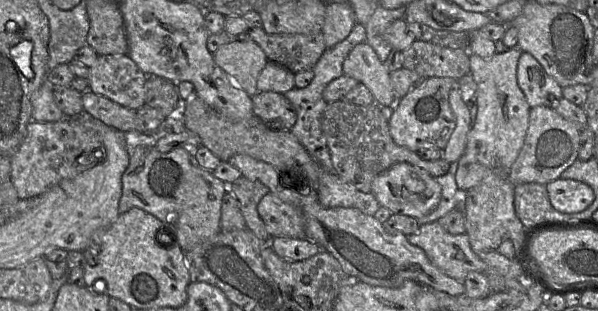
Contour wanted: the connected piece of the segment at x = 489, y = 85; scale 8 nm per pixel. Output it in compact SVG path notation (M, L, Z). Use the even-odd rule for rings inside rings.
M515 47L504 53L495 53L487 59L470 54L469 74L477 85L477 91L475 104L470 107L471 125L465 151L457 161L455 172L455 181L461 190L469 191L490 174L507 177L524 144L531 107L516 78L517 64L522 52L519 47Z

